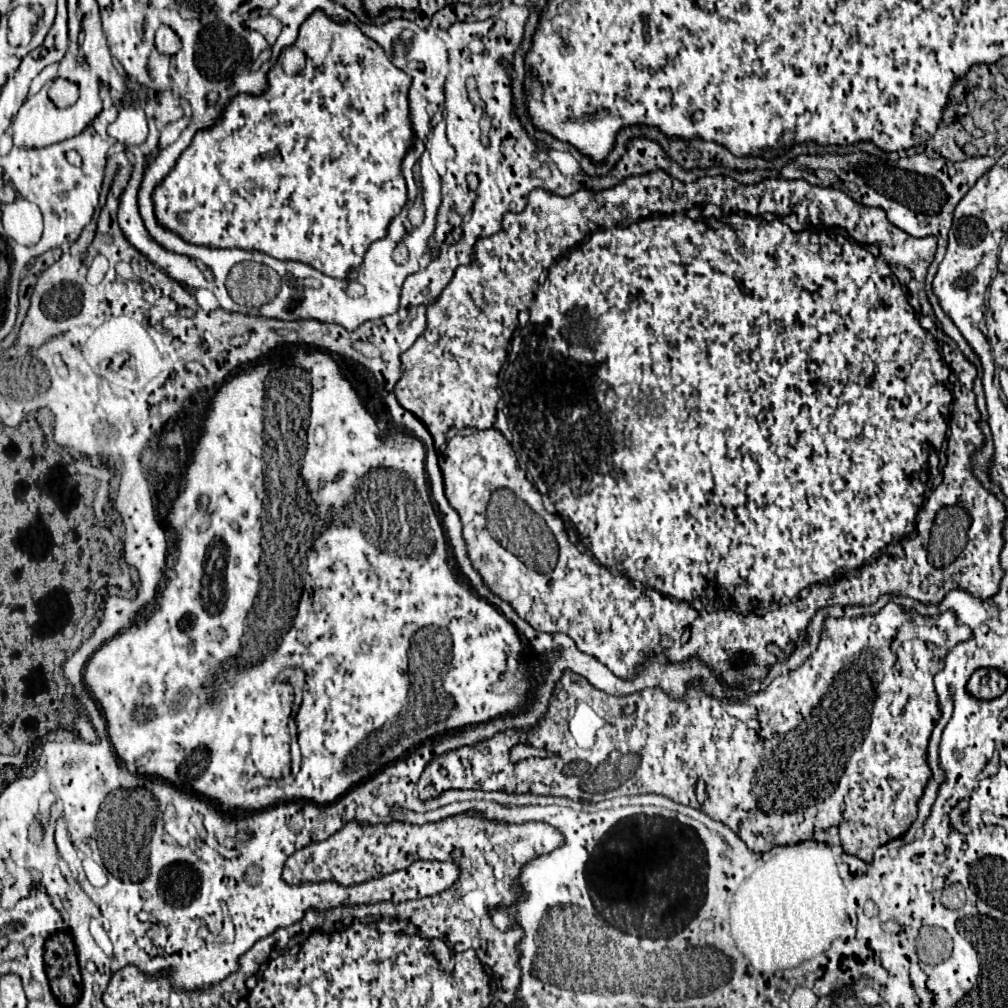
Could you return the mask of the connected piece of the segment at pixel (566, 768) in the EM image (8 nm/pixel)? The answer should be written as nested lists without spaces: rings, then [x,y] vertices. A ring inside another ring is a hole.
[[[888,602],[880,612],[876,614],[866,614],[866,616],[858,616],[858,618],[826,618],[824,620],[824,630],[820,636],[820,644],[816,648],[816,652],[812,652],[812,656],[808,656],[808,660],[792,670],[786,676],[778,676],[772,680],[772,684],[766,690],[760,690],[756,694],[748,694],[746,702],[756,704],[758,708],[758,722],[762,726],[760,732],[750,730],[746,726],[746,722],[740,722],[738,718],[730,716],[718,702],[718,698],[706,694],[702,688],[698,686],[688,686],[684,698],[680,700],[672,700],[662,688],[644,688],[642,692],[636,692],[634,696],[612,696],[606,692],[600,692],[598,688],[594,688],[592,684],[590,690],[584,690],[582,698],[584,702],[578,702],[576,712],[570,714],[570,720],[576,720],[576,724],[580,724],[580,728],[576,728],[576,724],[572,724],[572,732],[576,732],[576,738],[570,734],[568,724],[564,724],[564,712],[560,712],[560,702],[552,700],[552,706],[548,704],[548,712],[546,716],[534,724],[530,730],[504,730],[504,732],[496,732],[492,738],[476,742],[472,746],[462,746],[458,750],[448,750],[436,758],[430,760],[430,764],[426,766],[426,770],[420,776],[418,782],[418,792],[420,792],[420,800],[430,800],[436,798],[438,794],[442,794],[444,790],[450,788],[478,788],[478,790],[504,790],[504,792],[518,792],[518,794],[540,794],[540,796],[566,796],[570,800],[588,800],[588,802],[600,802],[606,798],[614,798],[614,796],[628,796],[628,794],[660,794],[666,796],[678,804],[684,806],[692,806],[702,810],[704,814],[708,814],[710,818],[724,822],[728,828],[732,828],[732,832],[736,832],[736,836],[748,846],[748,850],[752,852],[768,852],[774,846],[780,844],[796,844],[796,842],[804,842],[804,840],[818,840],[818,842],[840,842],[840,846],[844,848],[846,854],[858,856],[864,862],[872,862],[872,854],[876,848],[888,844],[890,840],[896,840],[900,836],[904,836],[904,832],[908,832],[908,828],[912,826],[912,820],[916,820],[916,812],[918,812],[918,800],[924,794],[924,784],[928,784],[928,776],[932,776],[932,772],[928,772],[928,736],[932,734],[932,728],[936,724],[936,720],[940,718],[940,704],[938,704],[938,696],[934,690],[934,676],[944,668],[944,656],[960,642],[970,640],[972,638],[972,630],[964,624],[956,622],[956,614],[954,612],[942,612],[936,618],[932,616],[920,616],[916,612],[906,610],[904,606],[898,606],[894,602]],[[624,698],[624,708],[620,708],[622,712],[622,720],[616,720],[612,724],[604,724],[616,718],[616,714],[610,716],[610,710],[614,710],[612,706],[618,706],[616,702],[620,702]],[[604,726],[604,736],[600,736],[600,740],[594,740],[596,732]],[[576,740],[594,740],[590,746],[582,748]],[[518,742],[528,742],[534,744],[536,748],[546,750],[548,754],[542,758],[526,758],[520,762],[510,762],[510,758],[506,760],[506,746],[514,746]],[[696,778],[702,778],[706,782],[706,802],[698,804],[696,800],[684,800],[684,786],[694,786]]]

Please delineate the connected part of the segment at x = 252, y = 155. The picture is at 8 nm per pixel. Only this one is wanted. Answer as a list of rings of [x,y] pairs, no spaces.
[[[322,10],[312,12],[308,20],[300,26],[300,34],[294,42],[304,56],[306,56],[306,68],[300,74],[286,76],[280,64],[276,62],[268,70],[268,86],[260,96],[252,94],[236,94],[226,106],[224,112],[220,112],[220,120],[212,124],[212,128],[204,128],[194,134],[192,144],[180,154],[176,160],[176,166],[166,174],[166,178],[154,188],[152,202],[154,202],[154,214],[162,228],[178,234],[182,240],[196,244],[196,246],[208,246],[208,248],[242,248],[242,250],[256,250],[264,252],[278,260],[296,260],[302,264],[308,264],[316,270],[320,270],[326,276],[346,280],[350,270],[358,268],[364,262],[364,254],[370,248],[372,242],[382,240],[388,234],[388,224],[394,216],[400,214],[404,208],[408,196],[406,196],[406,182],[400,170],[402,158],[406,156],[408,148],[412,148],[412,124],[408,116],[408,88],[412,84],[412,78],[396,68],[384,50],[364,36],[360,28],[352,22],[336,22]]]

